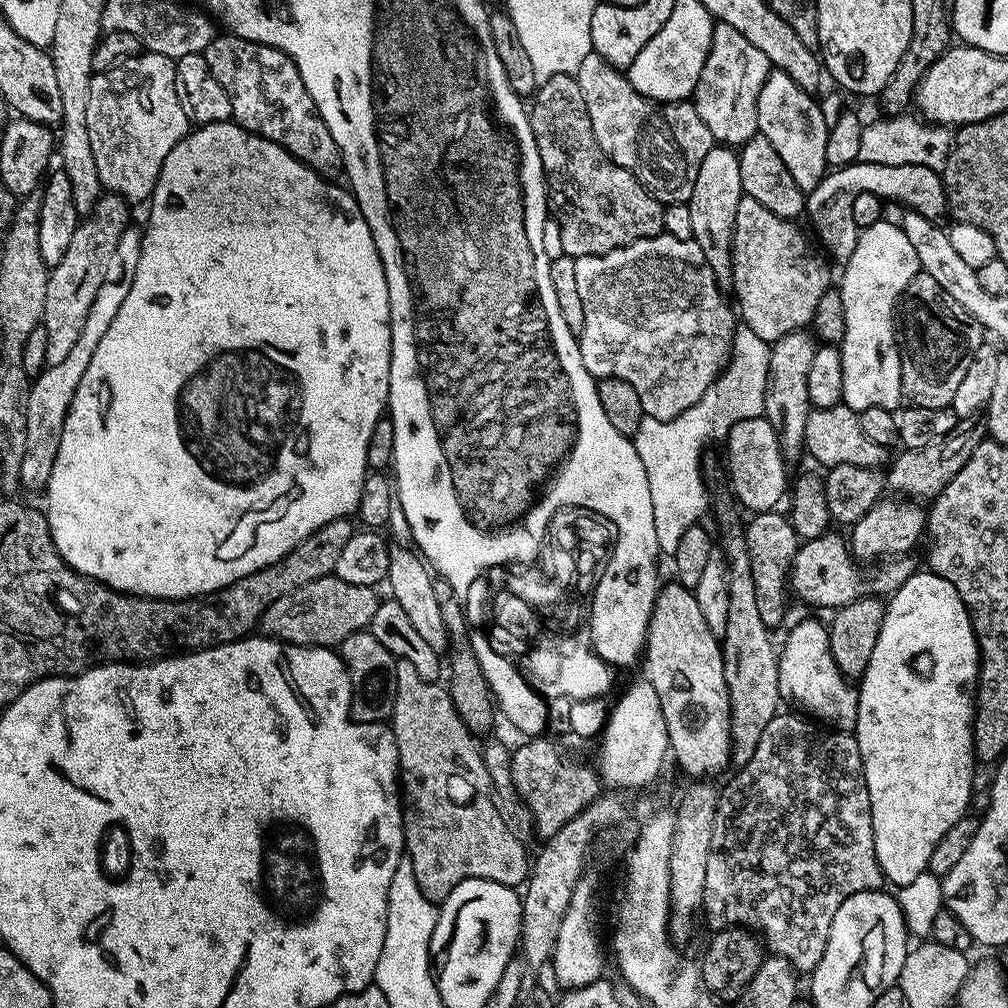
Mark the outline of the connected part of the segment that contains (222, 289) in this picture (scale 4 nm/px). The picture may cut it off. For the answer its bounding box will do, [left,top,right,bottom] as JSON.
[46,122,394,600]

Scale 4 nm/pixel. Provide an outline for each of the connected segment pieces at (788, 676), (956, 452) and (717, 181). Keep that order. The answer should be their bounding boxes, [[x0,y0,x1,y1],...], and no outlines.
[[778,624,860,730],[885,416,987,500],[686,146,743,286]]

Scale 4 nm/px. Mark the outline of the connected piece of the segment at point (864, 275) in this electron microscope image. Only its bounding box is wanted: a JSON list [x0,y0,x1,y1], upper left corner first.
[838,218,921,413]

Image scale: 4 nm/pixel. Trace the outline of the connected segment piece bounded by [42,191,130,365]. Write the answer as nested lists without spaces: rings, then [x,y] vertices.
[[[105,191],[96,199],[95,206],[77,224],[74,242],[70,242],[66,255],[58,266],[51,268],[46,282],[46,306],[42,326],[46,330],[46,365],[60,363],[69,356],[74,342],[81,337],[86,314],[93,305],[95,295],[106,275],[106,266],[118,245],[118,240],[128,227],[129,201],[115,192]]]

